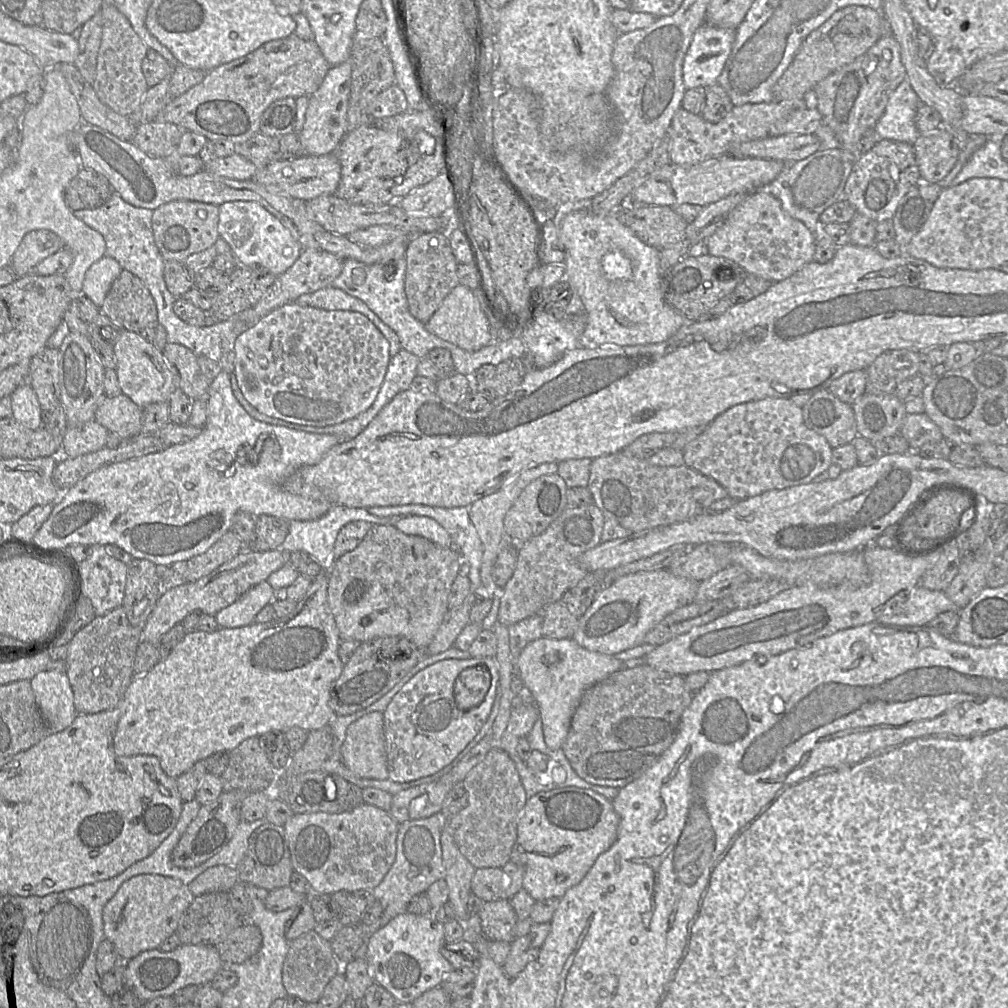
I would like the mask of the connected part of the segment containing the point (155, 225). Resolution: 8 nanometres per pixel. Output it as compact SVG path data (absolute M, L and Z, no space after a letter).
M171 201L153 211L152 230L155 244L164 260L185 261L193 253L213 246L218 233L219 206L198 201Z

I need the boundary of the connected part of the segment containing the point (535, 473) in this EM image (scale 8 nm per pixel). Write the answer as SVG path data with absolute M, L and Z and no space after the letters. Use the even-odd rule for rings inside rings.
M543 463L528 467L521 471L515 478L501 486L497 491L468 506L469 518L474 525L483 546L483 556L480 567L481 591L487 594L488 597L493 599L497 587L492 579L492 568L497 559L500 544L504 538L504 517L507 511L511 508L525 487L532 481L543 475L557 473L557 471L558 463Z

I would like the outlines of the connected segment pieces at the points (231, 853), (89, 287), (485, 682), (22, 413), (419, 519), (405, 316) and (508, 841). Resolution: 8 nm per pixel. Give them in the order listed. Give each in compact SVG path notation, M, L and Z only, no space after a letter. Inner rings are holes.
M263 817L253 822L241 821L228 843L204 865L204 871L217 865L238 867L248 849L250 835L261 825L267 823Z
M105 255L93 263L87 270L82 287L82 293L97 307L101 308L114 280L123 268L117 260Z
M467 668L456 678L454 698L460 710L467 711L478 706L491 686L491 674L483 668Z
M23 383L10 396L12 417L23 426L35 430L43 426L43 410L35 391L29 383Z
M406 516L397 521L394 527L407 535L420 536L445 548L452 548L449 533L435 520L426 516Z
M406 256L399 258L390 265L365 264L353 259L345 259L341 273L334 279L332 286L363 301L386 325L398 336L401 347L425 358L434 348L444 348L444 340L425 328L425 323L417 320L409 311L404 291ZM391 271L391 274L387 273Z
M497 744L462 781L468 795L467 805L448 819L448 827L460 852L476 868L502 868L510 860L517 838L517 824L527 801L527 795L514 761Z

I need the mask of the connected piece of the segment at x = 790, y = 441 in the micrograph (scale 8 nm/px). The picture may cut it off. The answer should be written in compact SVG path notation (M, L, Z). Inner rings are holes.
M789 397L782 398L764 398L753 400L746 403L737 404L720 415L704 427L704 430L691 442L689 442L682 450L685 465L710 477L721 484L728 492L729 497L735 501L743 500L753 496L757 496L769 490L779 490L810 482L821 482L827 479L827 469L832 464L832 450L828 441L822 435L809 429L803 420L802 409L795 405Z

